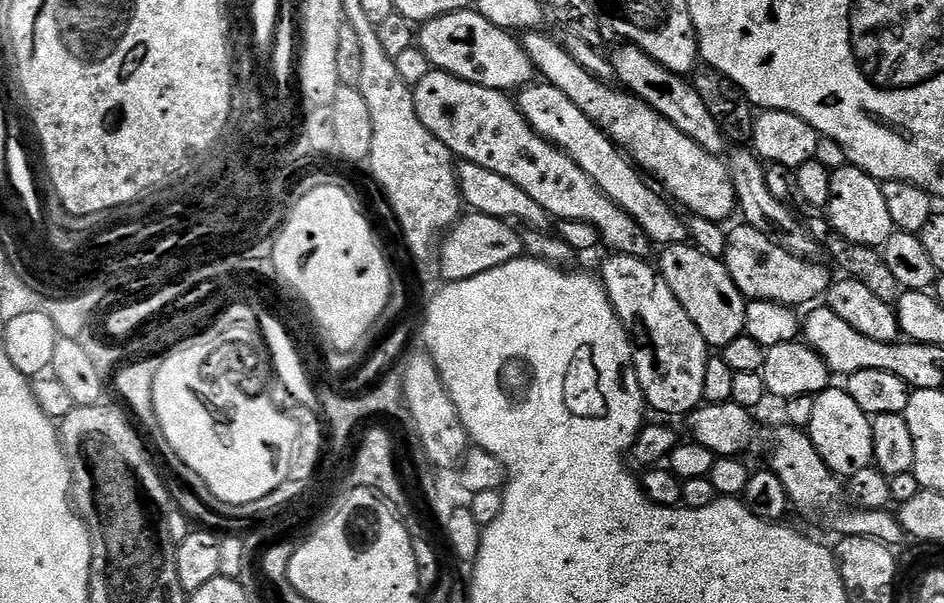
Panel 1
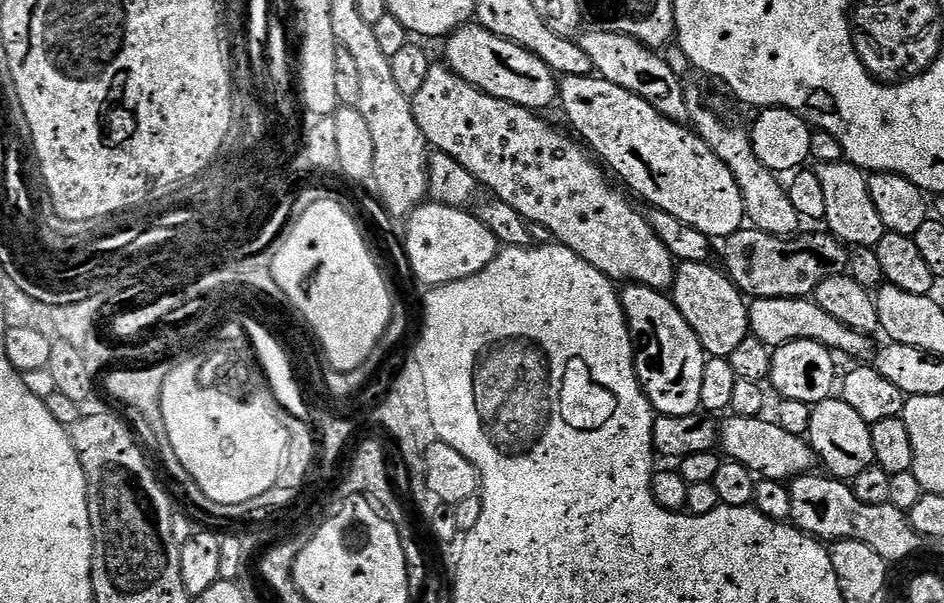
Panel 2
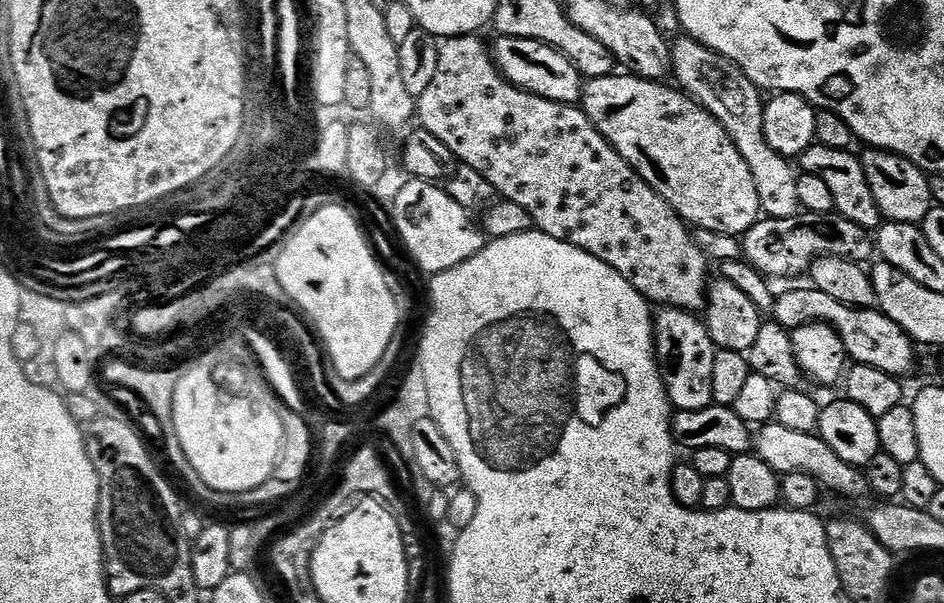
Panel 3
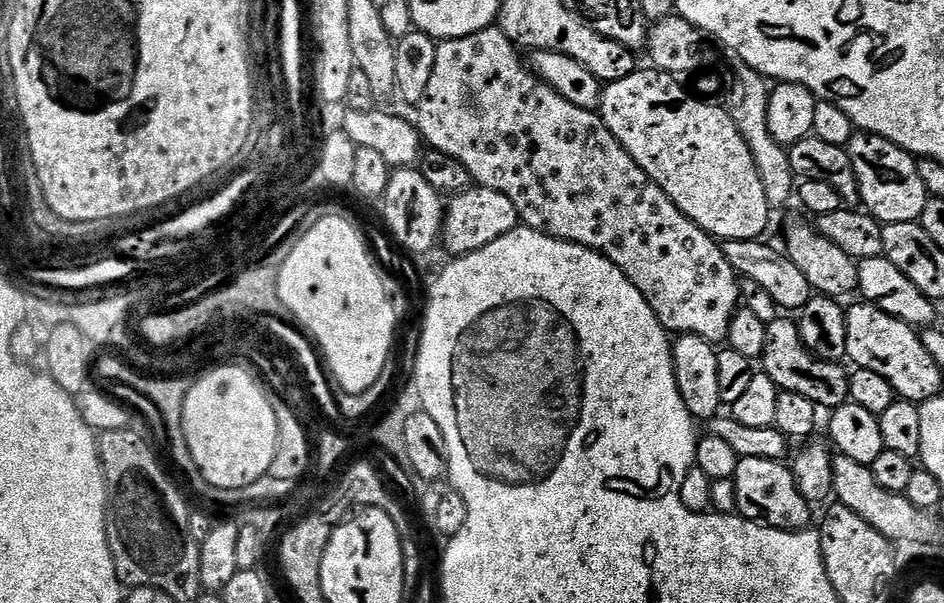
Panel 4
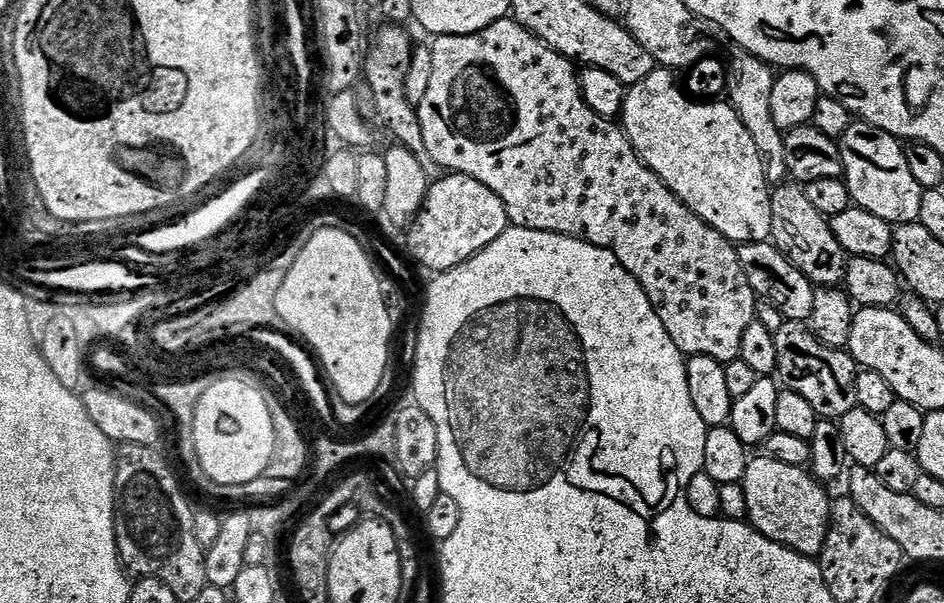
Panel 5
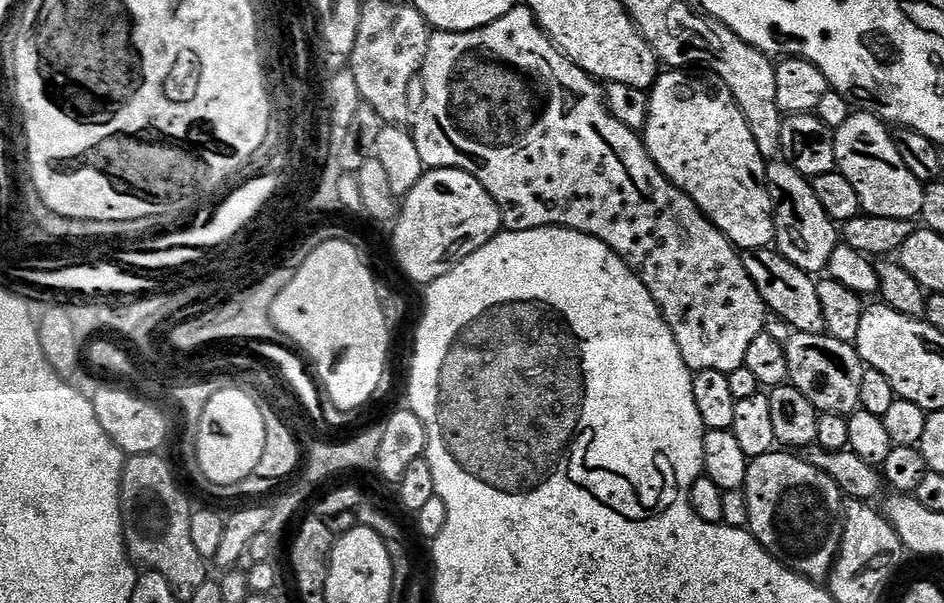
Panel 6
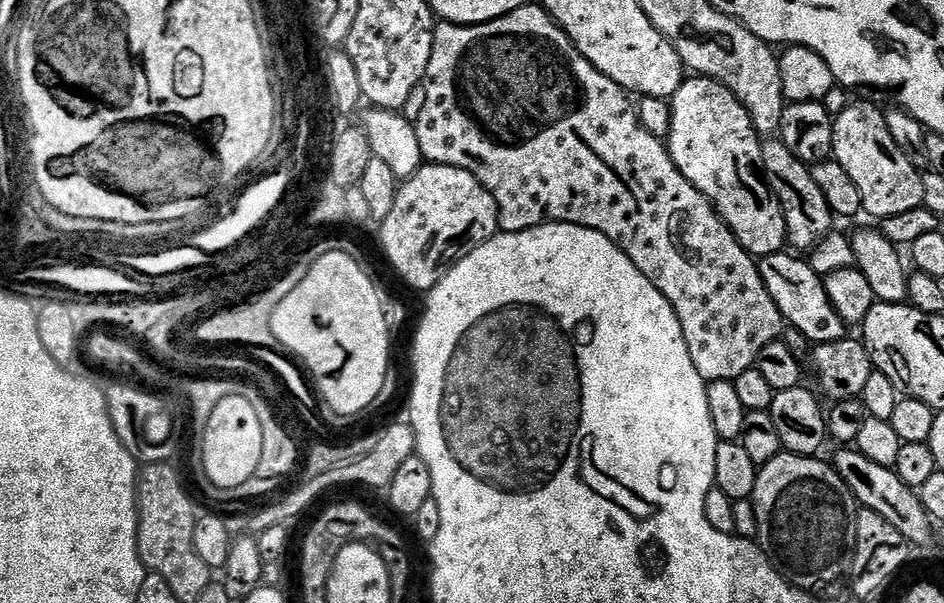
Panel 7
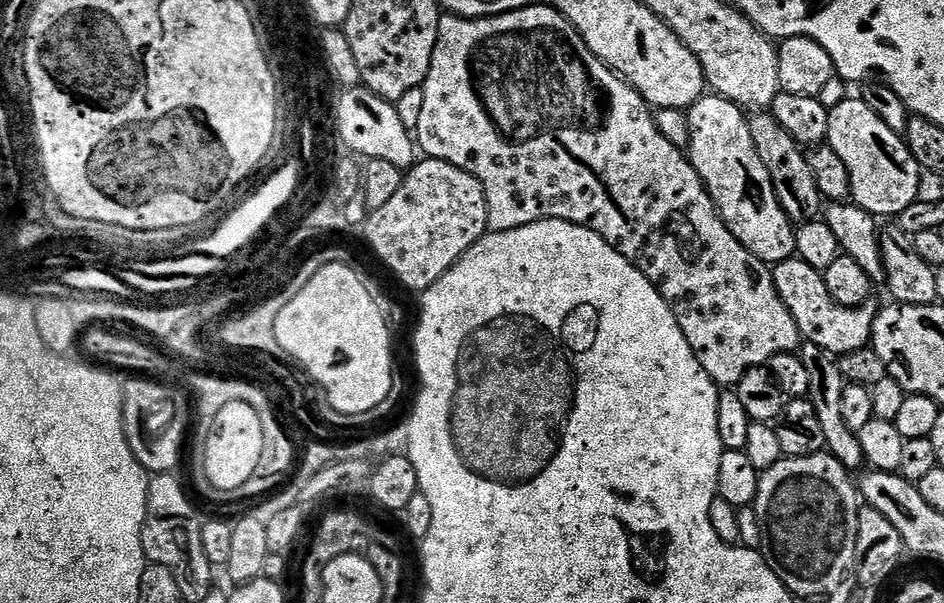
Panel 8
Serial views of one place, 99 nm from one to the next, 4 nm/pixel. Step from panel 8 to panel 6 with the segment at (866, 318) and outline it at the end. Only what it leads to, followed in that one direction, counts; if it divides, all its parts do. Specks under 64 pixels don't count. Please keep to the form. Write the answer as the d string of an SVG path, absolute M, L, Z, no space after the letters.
M771 247L766 248L749 248L743 253L744 265L746 266L746 274L750 274L750 278L754 282L754 286L758 290L758 294L762 294L764 303L768 305L769 313L781 316L786 323L789 324L789 329L795 330L797 332L805 332L806 334L818 334L819 332L824 332L824 318L822 316L822 305L818 302L818 290L816 289L816 280L813 279L809 273L798 270L798 266L794 266L790 261L787 260L784 256L781 256L779 252L773 250Z

